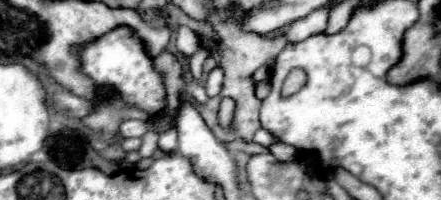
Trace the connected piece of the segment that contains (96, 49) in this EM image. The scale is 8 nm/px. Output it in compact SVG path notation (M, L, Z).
M115 28L109 34L93 40L83 48L83 72L95 80L95 84L113 84L127 102L157 114L165 104L165 90L161 76L153 70L151 58L143 52L143 44L133 38L129 28Z

